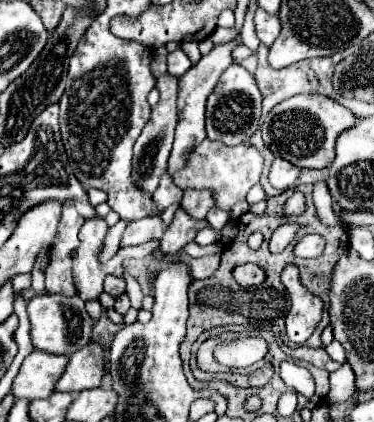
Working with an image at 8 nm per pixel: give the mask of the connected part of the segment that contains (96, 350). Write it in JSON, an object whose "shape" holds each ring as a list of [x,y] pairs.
{"shape":[[[89,342],[85,348],[71,356],[63,378],[57,382],[57,392],[83,392],[87,388],[101,386],[105,376],[105,350],[97,342]]]}

